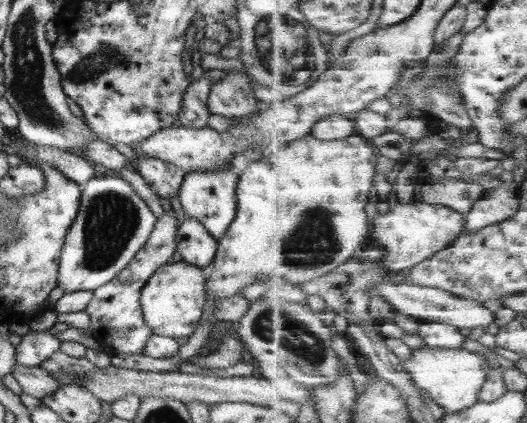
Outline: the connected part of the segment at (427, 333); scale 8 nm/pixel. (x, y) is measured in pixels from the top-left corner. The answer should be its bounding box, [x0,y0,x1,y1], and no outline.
[418,321,466,349]

